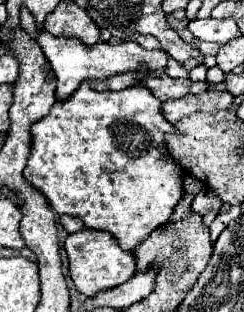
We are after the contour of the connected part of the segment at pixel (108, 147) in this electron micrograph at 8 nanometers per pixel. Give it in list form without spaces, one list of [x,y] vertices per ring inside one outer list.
[[[82,82],[80,88],[66,100],[66,102],[56,102],[50,110],[50,114],[46,118],[42,118],[40,122],[36,122],[32,126],[32,152],[30,152],[30,158],[28,158],[28,166],[24,168],[24,178],[34,186],[38,188],[50,202],[50,206],[54,208],[56,214],[68,214],[68,216],[76,216],[84,222],[84,228],[92,228],[92,230],[104,230],[104,232],[110,232],[122,250],[134,250],[136,246],[140,246],[156,228],[164,226],[176,204],[182,200],[184,196],[184,186],[182,186],[182,176],[184,176],[184,170],[182,166],[174,160],[174,158],[168,158],[164,156],[162,152],[158,152],[158,146],[162,146],[166,140],[164,136],[174,132],[176,128],[166,122],[166,118],[162,116],[162,102],[156,100],[156,96],[152,96],[152,92],[142,86],[142,84],[134,84],[122,92],[94,92],[90,88],[88,82]]]

